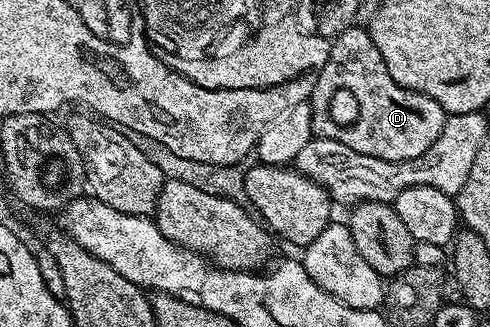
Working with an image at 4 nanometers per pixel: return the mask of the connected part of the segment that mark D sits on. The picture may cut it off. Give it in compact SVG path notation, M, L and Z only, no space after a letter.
M366 28L345 31L331 41L331 50L315 77L309 98L311 127L320 137L337 139L361 155L373 155L386 161L412 161L441 135L448 113L429 95L397 84L381 59Z

